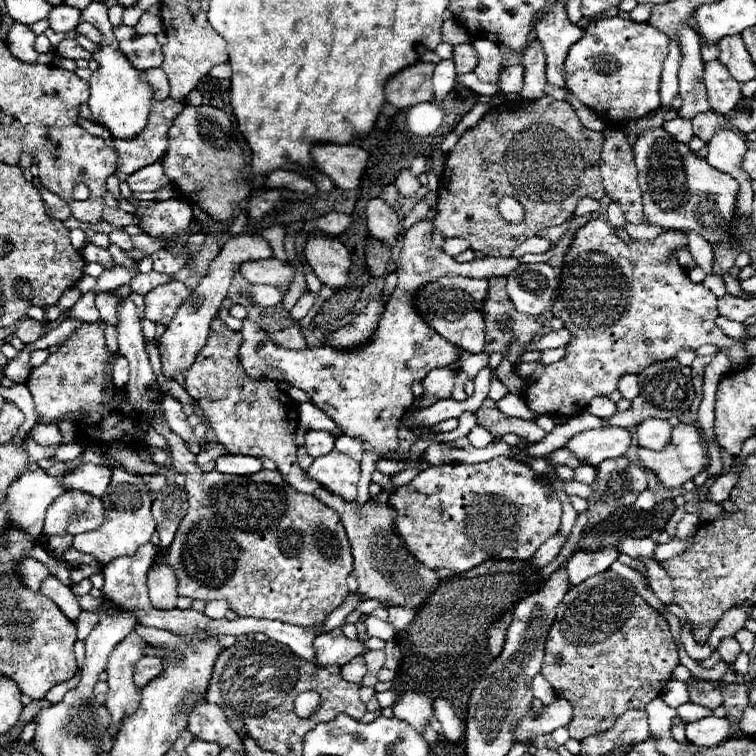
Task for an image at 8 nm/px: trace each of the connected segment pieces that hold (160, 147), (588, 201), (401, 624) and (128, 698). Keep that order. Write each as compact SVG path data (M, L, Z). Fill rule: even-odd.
M169 97L165 101L155 101L155 99L151 101L149 121L141 131L141 135L137 135L137 139L115 143L119 153L119 163L117 163L119 171L131 175L141 167L159 161L161 155L165 155L169 127L171 121L181 113L181 107L185 107L185 103L177 103Z
M583 197L575 209L575 215L585 215L585 213L595 213L599 211L599 201L591 199L591 197Z
M405 605L389 607L389 621L393 623L395 631L405 629L413 621L415 615L417 615L417 609L413 609L413 607L405 607Z
M131 631L121 643L117 643L113 653L109 655L107 669L105 669L107 671L106 682L109 683L109 695L107 695L105 707L113 715L113 725L109 727L113 737L117 735L117 727L121 719L129 711L133 711L133 707L139 707L141 688L134 684L133 673L135 673L137 661L145 657L147 645L149 643L137 631Z

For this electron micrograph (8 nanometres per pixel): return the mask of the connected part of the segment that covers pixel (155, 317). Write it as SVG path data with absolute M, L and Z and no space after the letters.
M179 281L159 285L145 295L145 317L153 323L161 323L167 327L179 305L183 305L189 297L191 291Z

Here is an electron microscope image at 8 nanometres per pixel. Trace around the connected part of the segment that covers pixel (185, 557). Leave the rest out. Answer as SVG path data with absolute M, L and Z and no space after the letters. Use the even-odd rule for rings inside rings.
M123 299L119 303L119 325L117 325L117 333L119 333L119 351L121 355L129 361L129 367L131 367L131 373L129 373L129 383L125 385L125 399L127 403L139 411L141 415L145 415L153 429L163 435L167 439L167 453L171 455L171 461L173 461L173 469L181 475L185 475L185 489L187 489L187 495L189 495L189 509L187 509L187 515L183 517L177 533L175 533L175 539L169 547L169 553L167 553L167 565L171 565L179 577L179 595L187 595L191 599L203 599L203 601L213 601L213 599L225 599L229 601L229 607L233 611L237 611L241 617L257 617L257 619L277 619L277 621L283 621L283 623L291 623L291 625L301 625L301 627L311 627L319 621L323 621L333 609L337 609L345 595L347 595L347 575L353 571L353 557L351 557L351 547L349 547L349 541L347 541L347 535L345 535L345 529L339 521L339 515L327 507L325 503L321 503L315 495L309 495L309 493L301 493L293 487L289 487L283 479L283 475L279 471L259 471L259 473L253 473L253 475L225 475L225 473L219 473L219 471L211 471L211 473L203 473L199 471L197 463L195 463L195 457L193 453L187 449L187 443L171 431L171 427L167 425L167 419L163 417L163 393L161 389L155 385L155 375L153 375L153 369L151 369L151 363L149 363L149 357L147 357L147 351L145 351L145 345L143 345L143 333L141 333L141 323L139 323L139 311L137 311L137 305L131 301L131 299ZM319 533L325 535L325 539L319 539Z

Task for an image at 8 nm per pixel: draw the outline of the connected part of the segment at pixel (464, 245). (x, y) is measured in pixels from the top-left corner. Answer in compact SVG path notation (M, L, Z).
M459 237L445 239L445 243L443 243L443 251L445 251L447 255L451 255L451 257L457 257L459 253L463 253L463 251L467 251L467 249L471 249L471 245L469 245L465 239L459 239Z

